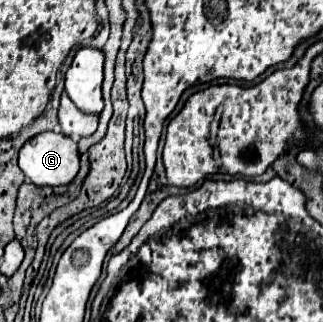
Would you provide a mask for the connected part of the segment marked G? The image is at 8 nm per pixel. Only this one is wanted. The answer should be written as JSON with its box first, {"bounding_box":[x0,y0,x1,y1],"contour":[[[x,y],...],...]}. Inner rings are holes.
{"bounding_box":[18,131,80,187],"contour":[[[46,131],[40,133],[36,137],[32,137],[30,141],[26,141],[20,149],[20,157],[18,157],[18,165],[24,173],[24,177],[38,185],[38,187],[56,187],[56,185],[68,185],[74,175],[78,173],[80,167],[80,159],[78,159],[78,147],[76,141],[72,141],[70,137],[62,135],[60,131]]]}

